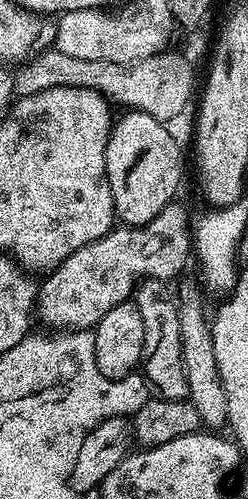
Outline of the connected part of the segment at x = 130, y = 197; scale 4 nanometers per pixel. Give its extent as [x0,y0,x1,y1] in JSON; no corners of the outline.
[105,110,183,228]

